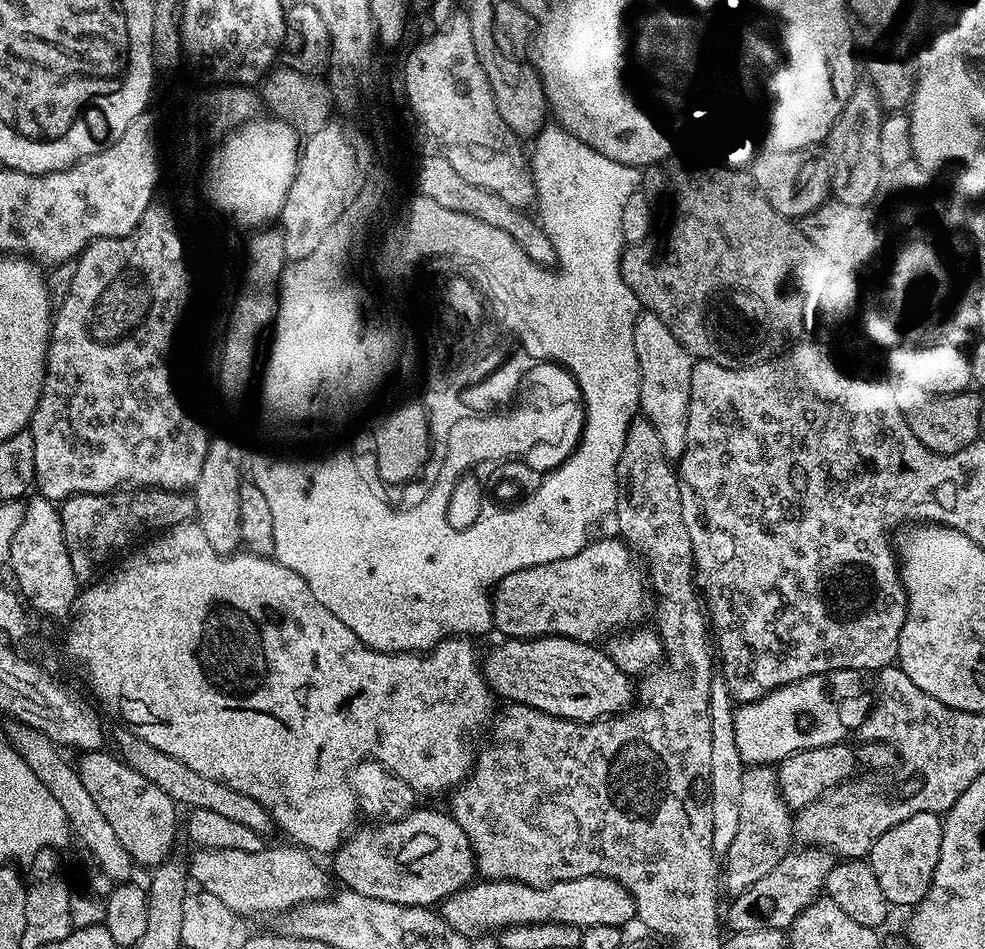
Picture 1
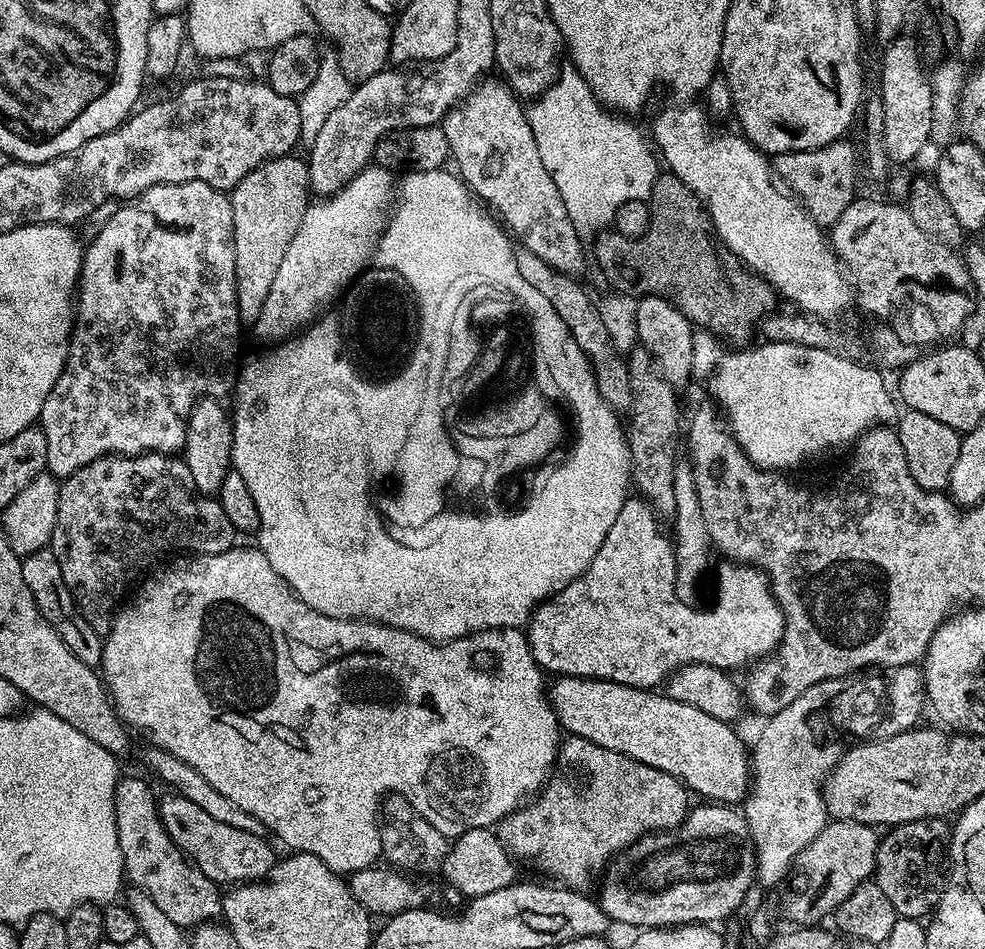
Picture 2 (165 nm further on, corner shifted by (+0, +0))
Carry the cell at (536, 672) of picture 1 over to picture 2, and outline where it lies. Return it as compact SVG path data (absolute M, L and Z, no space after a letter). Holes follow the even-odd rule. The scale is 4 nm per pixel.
M561 676L550 684L550 699L560 727L565 733L592 740L606 750L634 758L640 764L654 766L666 774L676 776L689 793L705 796L708 802L736 806L749 795L752 779L750 752L736 737L735 727L724 724L710 714L702 714L698 706L690 706L646 688L631 688L609 680L591 680L581 676Z

